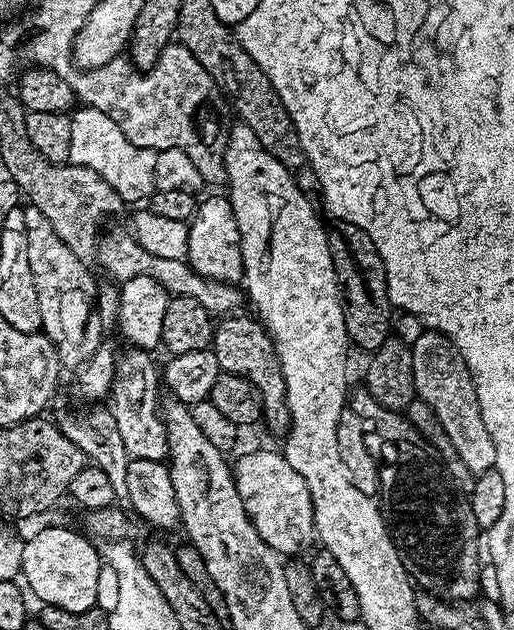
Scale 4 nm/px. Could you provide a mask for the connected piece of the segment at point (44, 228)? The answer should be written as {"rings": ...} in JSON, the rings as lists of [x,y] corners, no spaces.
{"rings":[[[27,205],[23,207],[23,216],[29,269],[35,275],[37,305],[41,309],[42,334],[53,341],[59,362],[64,368],[78,369],[88,363],[101,346],[101,324],[97,318],[97,282],[90,275],[92,272],[89,267],[78,260],[69,246],[57,237],[56,230],[41,210]]]}

